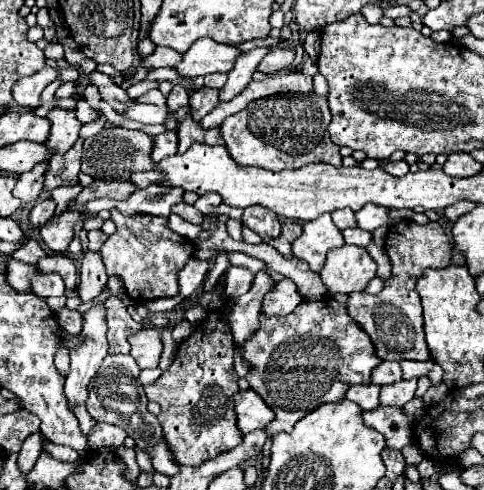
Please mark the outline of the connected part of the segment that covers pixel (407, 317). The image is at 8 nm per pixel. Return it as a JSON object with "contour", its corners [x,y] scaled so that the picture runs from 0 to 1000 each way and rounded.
{"contour":[[[826,451],[802,467],[802,480],[793,488],[798,520],[810,537],[810,561],[798,573],[793,590],[777,602],[764,602],[756,594],[719,598],[719,643],[752,671],[777,712],[777,724],[789,737],[884,737],[884,704],[876,704],[876,676],[872,676],[872,622],[868,606],[860,598],[860,573],[876,557],[876,549],[909,549],[926,545],[934,533],[934,496],[926,496],[926,484],[909,455],[884,455],[864,459],[855,451]]]}

